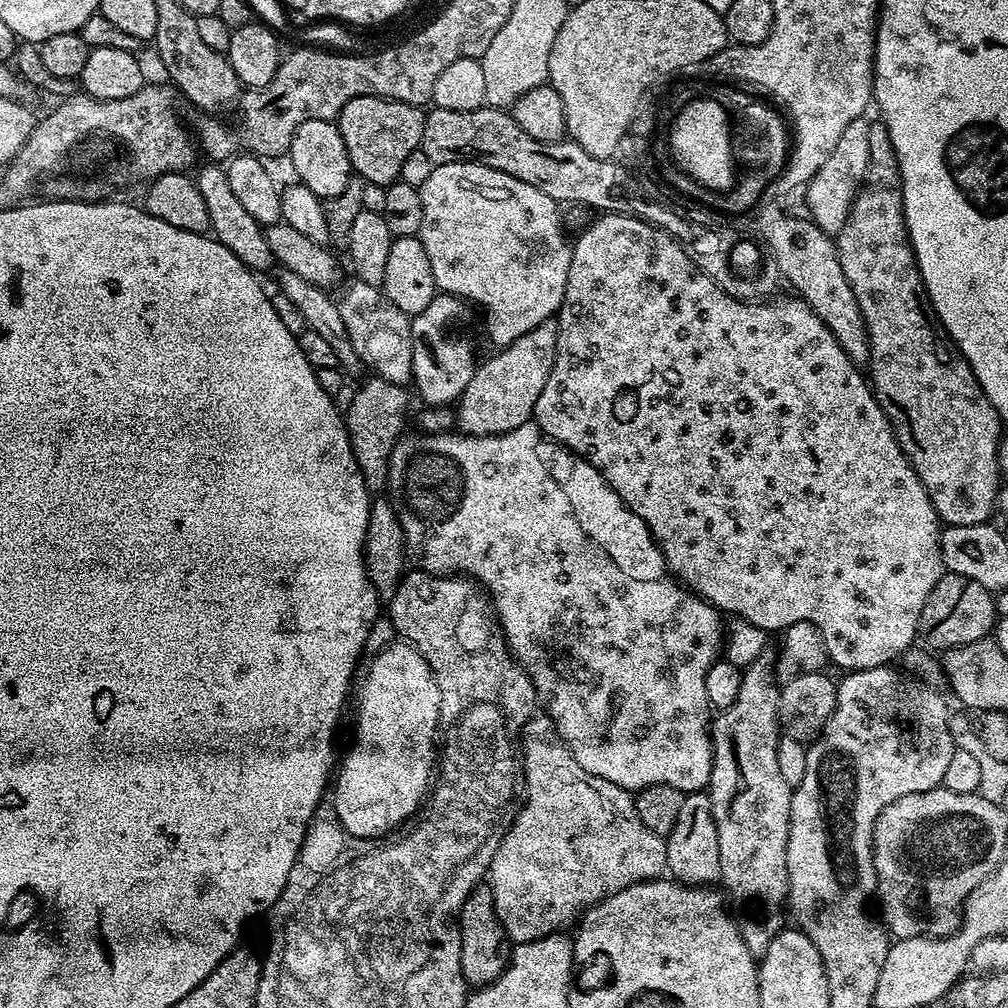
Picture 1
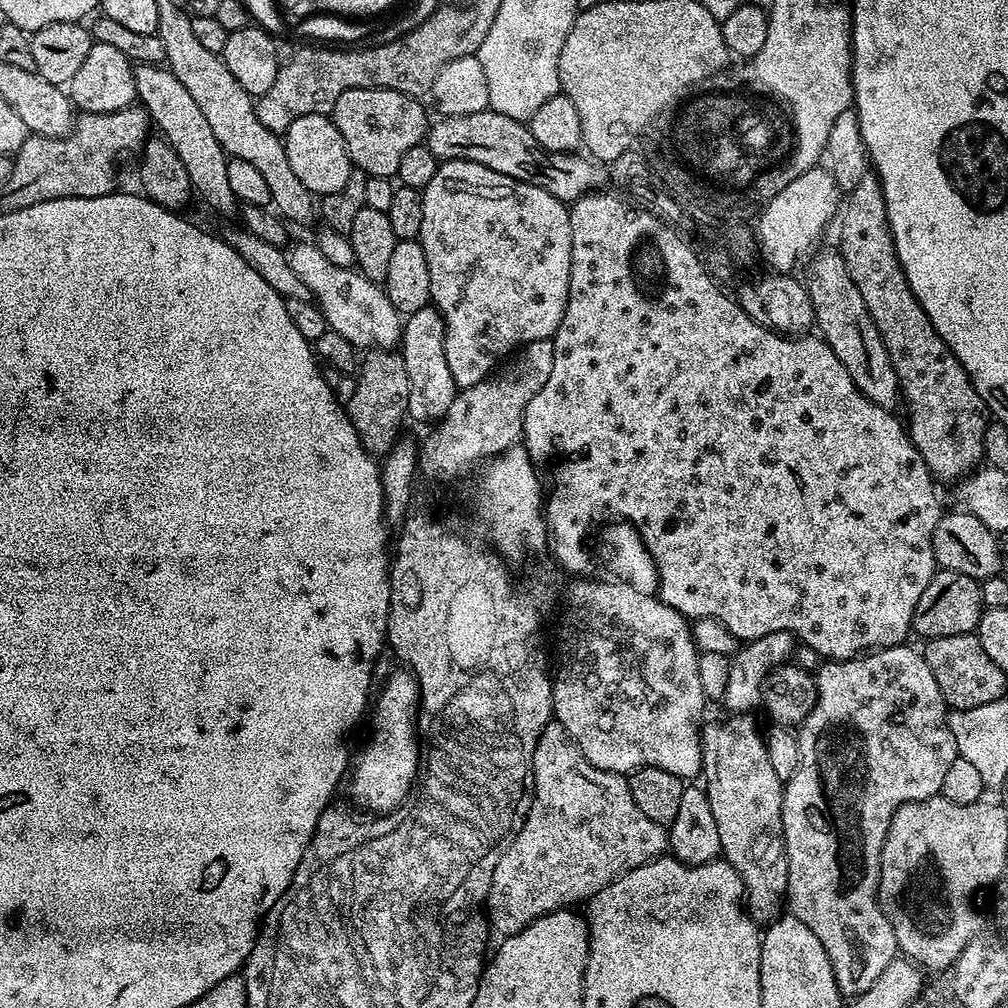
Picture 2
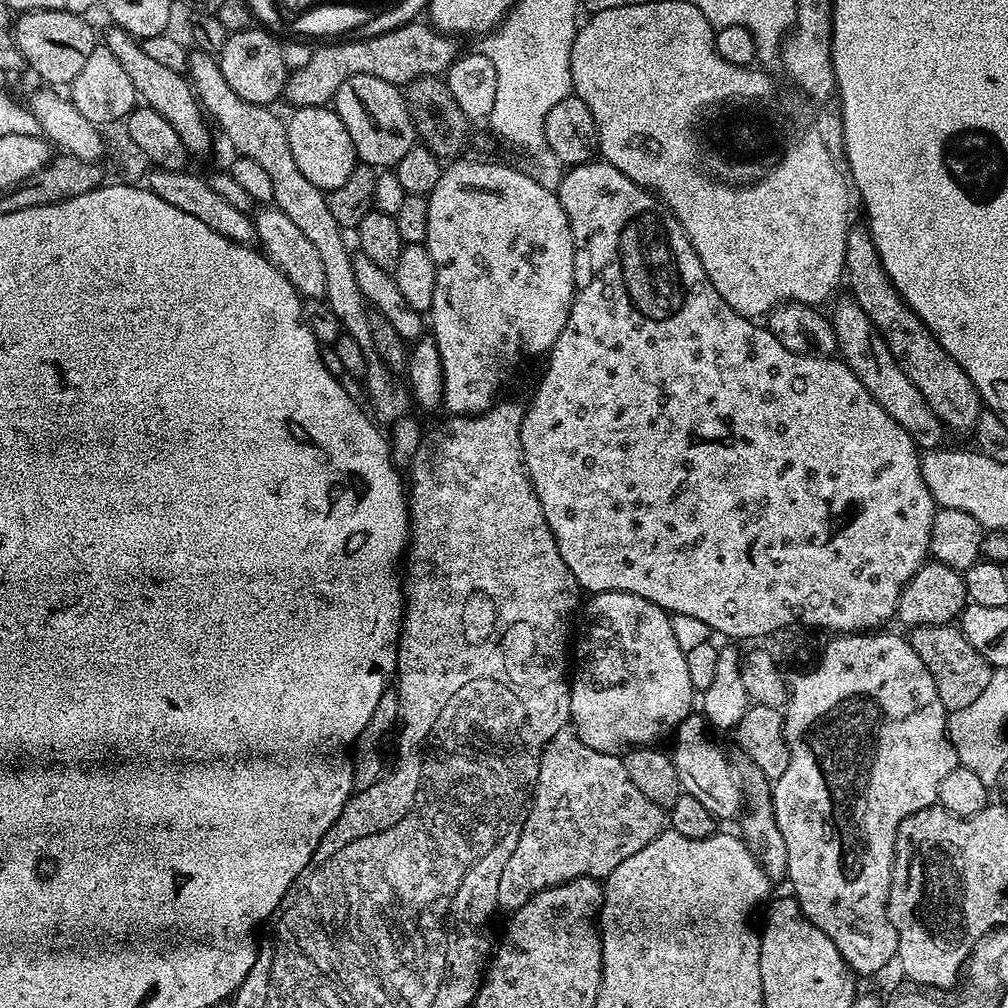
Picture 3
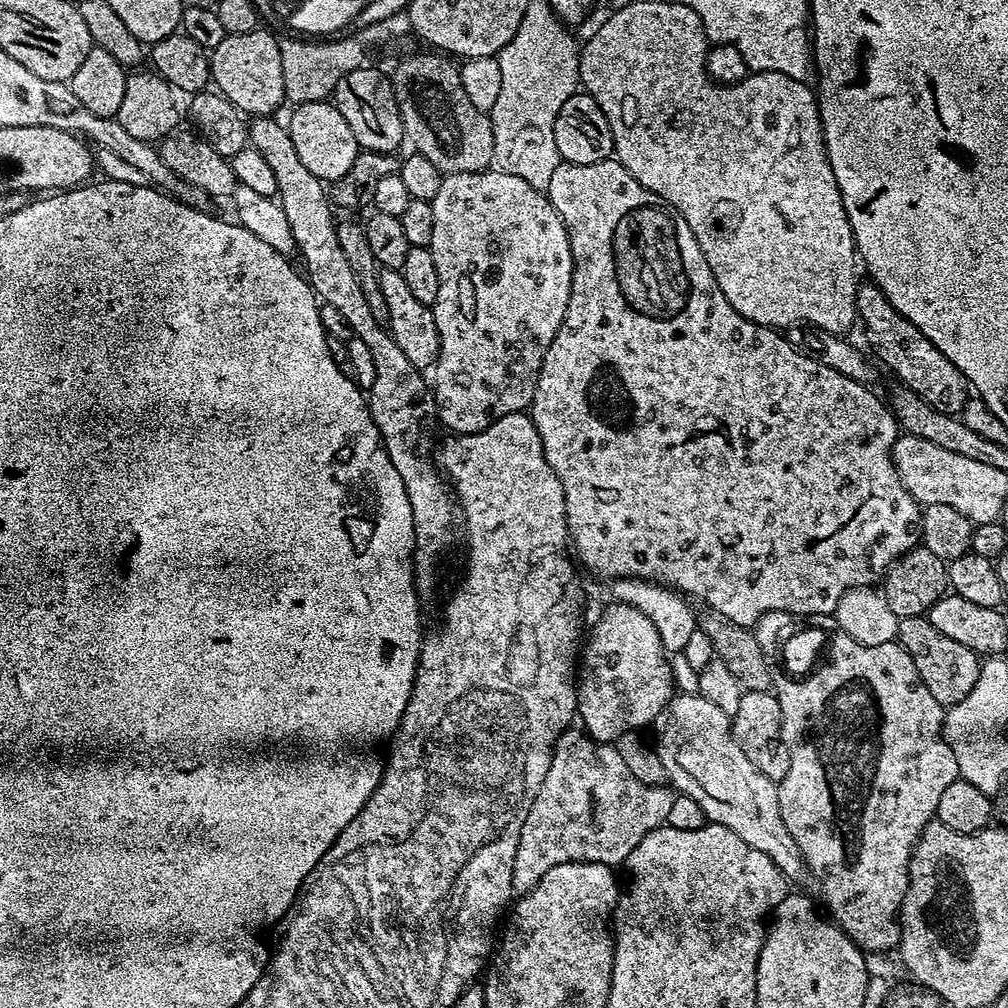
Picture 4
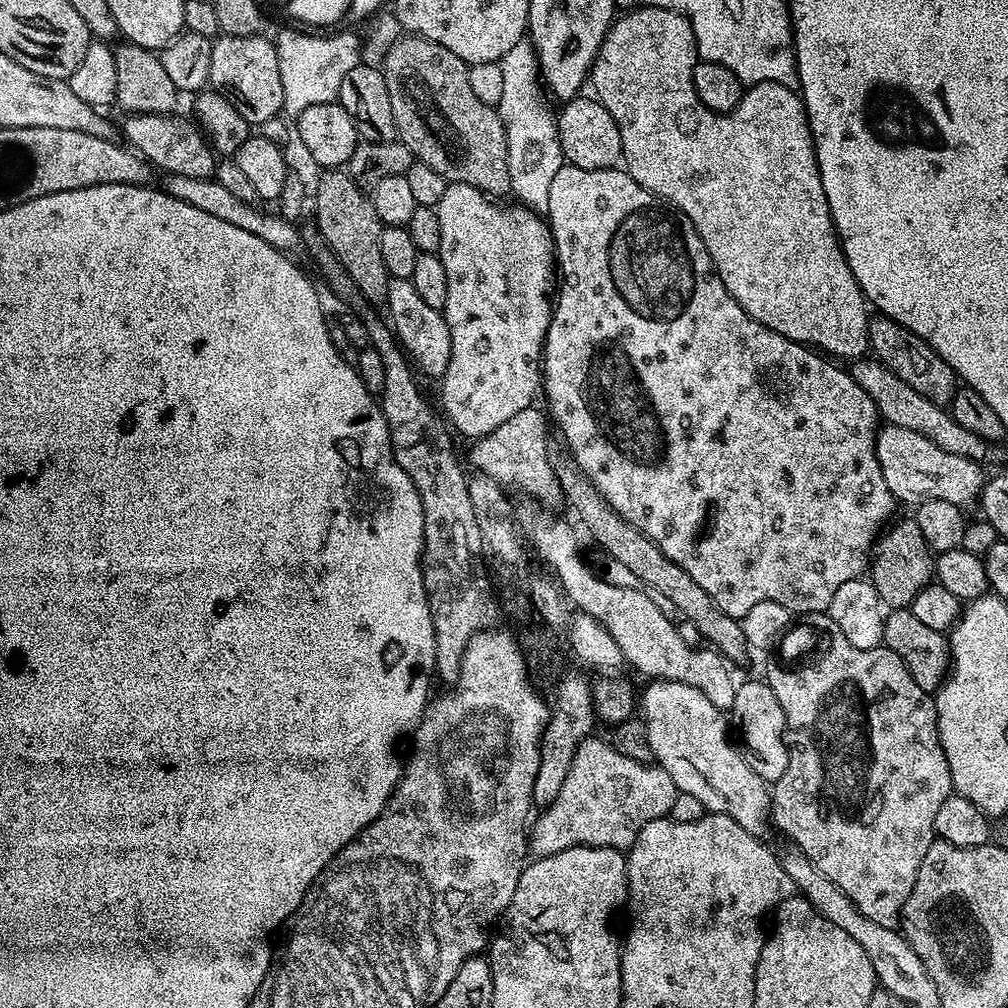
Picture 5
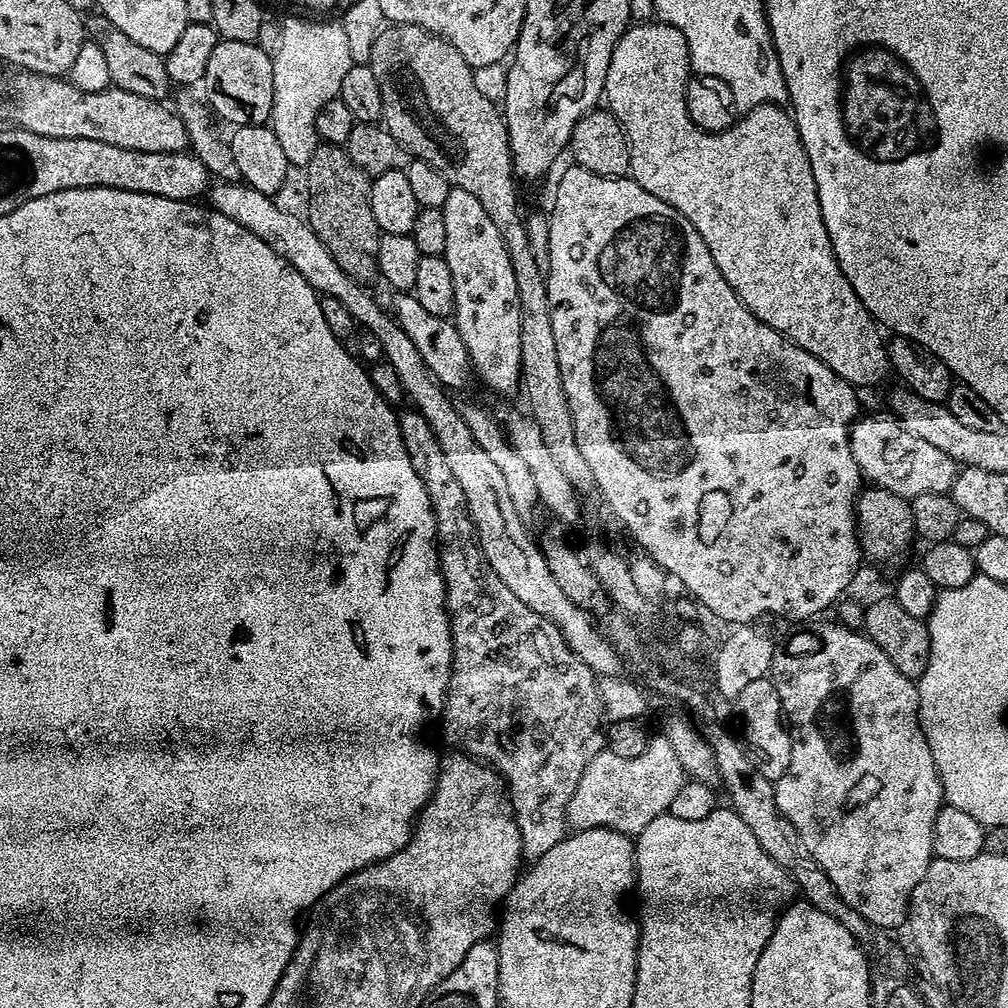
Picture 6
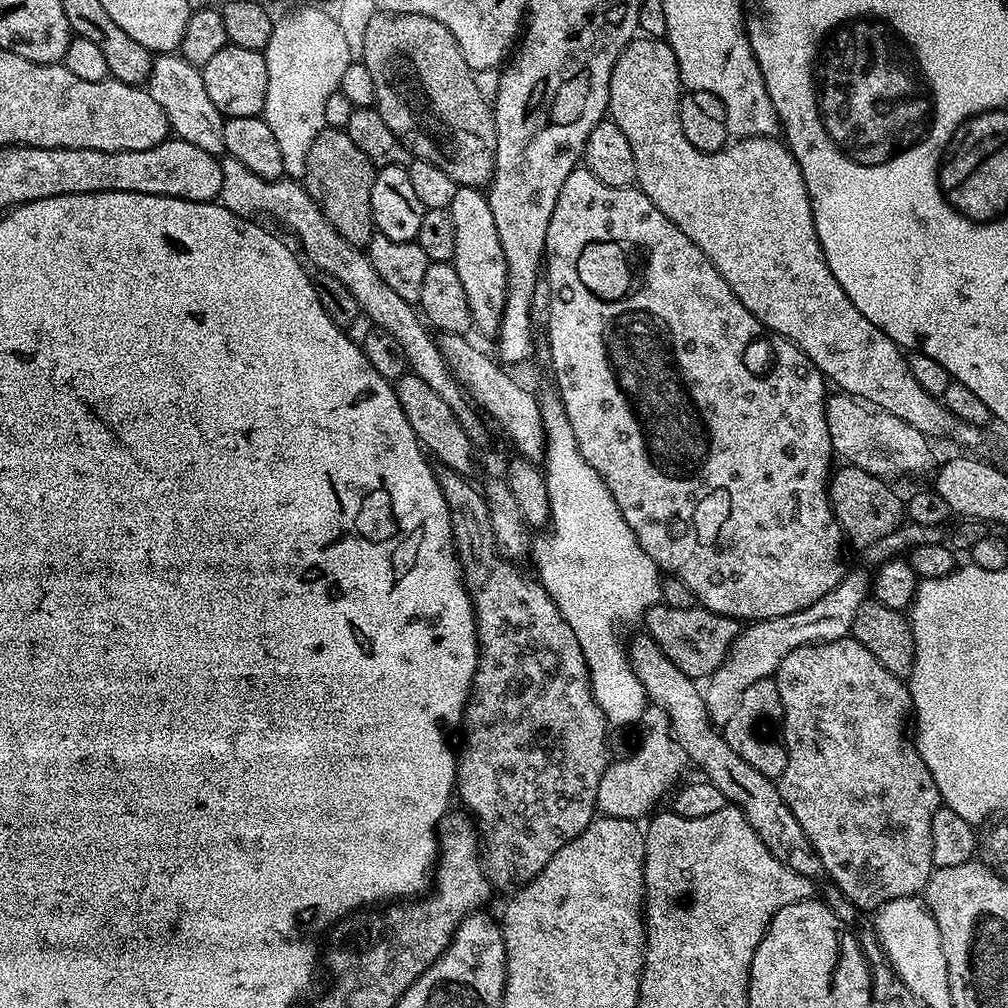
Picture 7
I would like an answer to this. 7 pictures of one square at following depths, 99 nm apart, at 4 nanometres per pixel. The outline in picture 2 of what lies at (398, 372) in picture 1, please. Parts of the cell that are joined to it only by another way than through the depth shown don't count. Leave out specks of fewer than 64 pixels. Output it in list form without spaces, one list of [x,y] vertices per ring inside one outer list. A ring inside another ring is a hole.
[[[314,242],[294,244],[287,249],[290,267],[302,278],[302,282],[306,282],[311,299],[319,303],[324,317],[328,319],[329,329],[342,334],[342,338],[358,350],[395,349],[404,333],[404,320],[383,287],[366,279],[355,267],[334,266],[334,262],[330,262],[330,258],[326,258]]]

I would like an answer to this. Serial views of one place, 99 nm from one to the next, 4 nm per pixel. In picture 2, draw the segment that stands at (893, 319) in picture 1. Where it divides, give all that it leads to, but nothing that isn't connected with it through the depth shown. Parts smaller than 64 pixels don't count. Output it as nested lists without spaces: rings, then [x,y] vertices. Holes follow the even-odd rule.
[[[870,170],[862,178],[862,182],[858,182],[858,186],[854,186],[847,193],[838,216],[839,224],[838,251],[846,262],[846,270],[850,270],[850,278],[854,278],[854,286],[858,286],[858,294],[862,294],[862,302],[866,302],[866,310],[870,310],[870,318],[874,318],[874,326],[878,326],[878,334],[882,334],[882,342],[890,354],[894,374],[900,383],[903,407],[908,407],[908,437],[914,442],[918,454],[922,454],[926,466],[937,481],[959,481],[984,460],[984,435],[986,426],[990,423],[990,413],[966,370],[946,346],[944,339],[934,330],[926,310],[922,310],[918,298],[914,298],[906,282],[906,274],[898,262],[892,231],[888,225],[886,198],[880,185],[880,177],[875,171]]]

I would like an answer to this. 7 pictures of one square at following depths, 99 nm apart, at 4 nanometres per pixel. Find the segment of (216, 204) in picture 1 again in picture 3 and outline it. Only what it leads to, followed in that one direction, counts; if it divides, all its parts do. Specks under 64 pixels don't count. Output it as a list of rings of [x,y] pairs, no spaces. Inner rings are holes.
[[[115,26],[109,29],[109,32],[102,36],[103,47],[108,48],[110,54],[118,58],[118,63],[124,67],[126,74],[130,74],[130,82],[134,82],[137,97],[147,107],[158,110],[158,114],[162,114],[162,118],[166,118],[166,122],[174,126],[178,138],[182,138],[184,149],[193,157],[206,155],[212,148],[213,129],[206,119],[204,109],[200,107],[200,101],[196,99],[196,93],[192,91],[187,75],[169,70],[167,66],[162,66],[158,61],[149,58],[146,50],[142,50],[140,41],[126,30]]]

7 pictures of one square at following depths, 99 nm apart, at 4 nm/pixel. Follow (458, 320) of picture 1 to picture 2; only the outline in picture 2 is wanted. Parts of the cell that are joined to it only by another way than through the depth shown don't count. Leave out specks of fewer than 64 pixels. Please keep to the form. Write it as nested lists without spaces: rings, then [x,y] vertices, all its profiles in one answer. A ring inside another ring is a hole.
[[[429,306],[417,312],[407,313],[398,351],[406,362],[406,378],[410,378],[408,416],[412,420],[425,422],[443,420],[454,402],[458,389],[454,382],[454,374],[450,374],[450,366],[446,366],[444,317],[435,307]]]

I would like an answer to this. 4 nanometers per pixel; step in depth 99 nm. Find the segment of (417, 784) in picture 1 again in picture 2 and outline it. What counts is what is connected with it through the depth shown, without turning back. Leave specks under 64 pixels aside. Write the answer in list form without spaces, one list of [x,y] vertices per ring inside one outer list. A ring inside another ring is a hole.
[[[399,670],[400,672],[396,672],[392,677],[389,678],[388,681],[384,684],[384,689],[380,692],[380,697],[375,697],[374,707],[371,709],[372,712],[372,733],[368,736],[368,745],[364,748],[364,753],[360,756],[360,761],[355,761],[354,767],[350,772],[350,780],[352,776],[352,796],[357,800],[359,807],[363,809],[365,813],[368,814],[383,814],[386,812],[393,812],[399,804],[404,803],[405,800],[409,799],[410,793],[412,791],[412,786],[416,782],[416,773],[420,770],[420,754],[422,751],[421,741],[418,739],[418,713],[420,712],[420,686],[416,682],[415,676],[412,675],[411,672],[407,670]]]

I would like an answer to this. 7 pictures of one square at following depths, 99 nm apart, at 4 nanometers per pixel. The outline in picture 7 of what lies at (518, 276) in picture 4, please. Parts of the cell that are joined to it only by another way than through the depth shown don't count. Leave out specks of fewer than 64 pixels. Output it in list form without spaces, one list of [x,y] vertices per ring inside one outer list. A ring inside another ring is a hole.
[[[457,187],[450,211],[454,218],[454,254],[450,262],[458,270],[458,279],[466,289],[472,327],[477,333],[499,333],[506,302],[506,258],[502,254],[502,242],[498,242],[498,226],[494,226],[488,197],[478,188]]]

